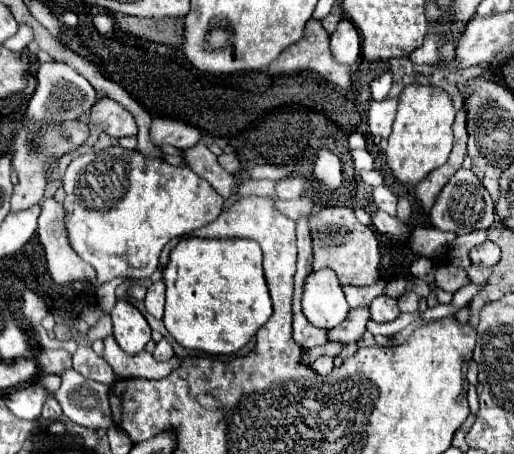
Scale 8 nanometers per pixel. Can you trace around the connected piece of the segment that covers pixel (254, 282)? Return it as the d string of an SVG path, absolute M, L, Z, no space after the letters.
M185 239L173 249L171 263L163 269L163 279L167 283L163 323L169 335L187 349L231 355L249 343L273 311L261 267L261 247L249 239Z

